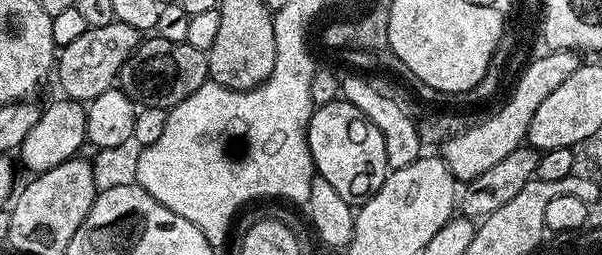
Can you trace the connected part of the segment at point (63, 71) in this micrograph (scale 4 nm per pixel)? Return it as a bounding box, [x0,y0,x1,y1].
[56,21,142,103]

